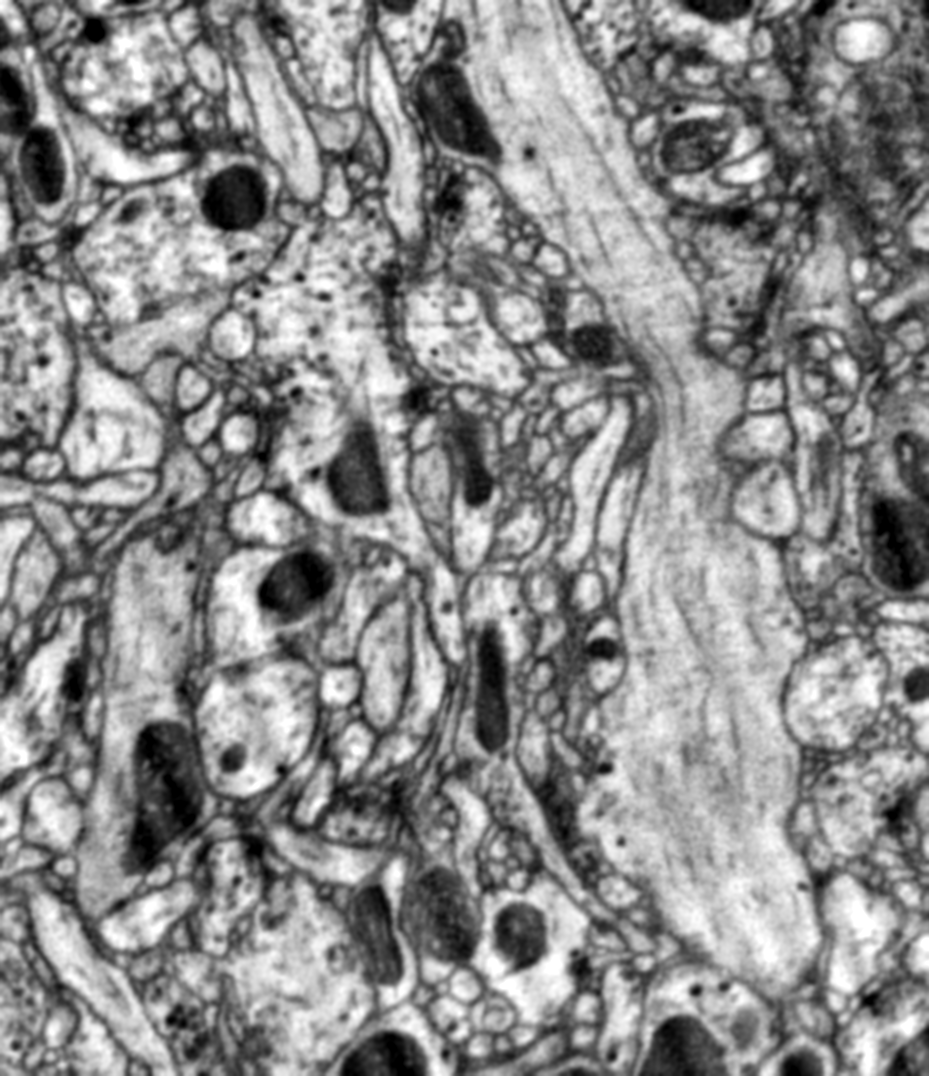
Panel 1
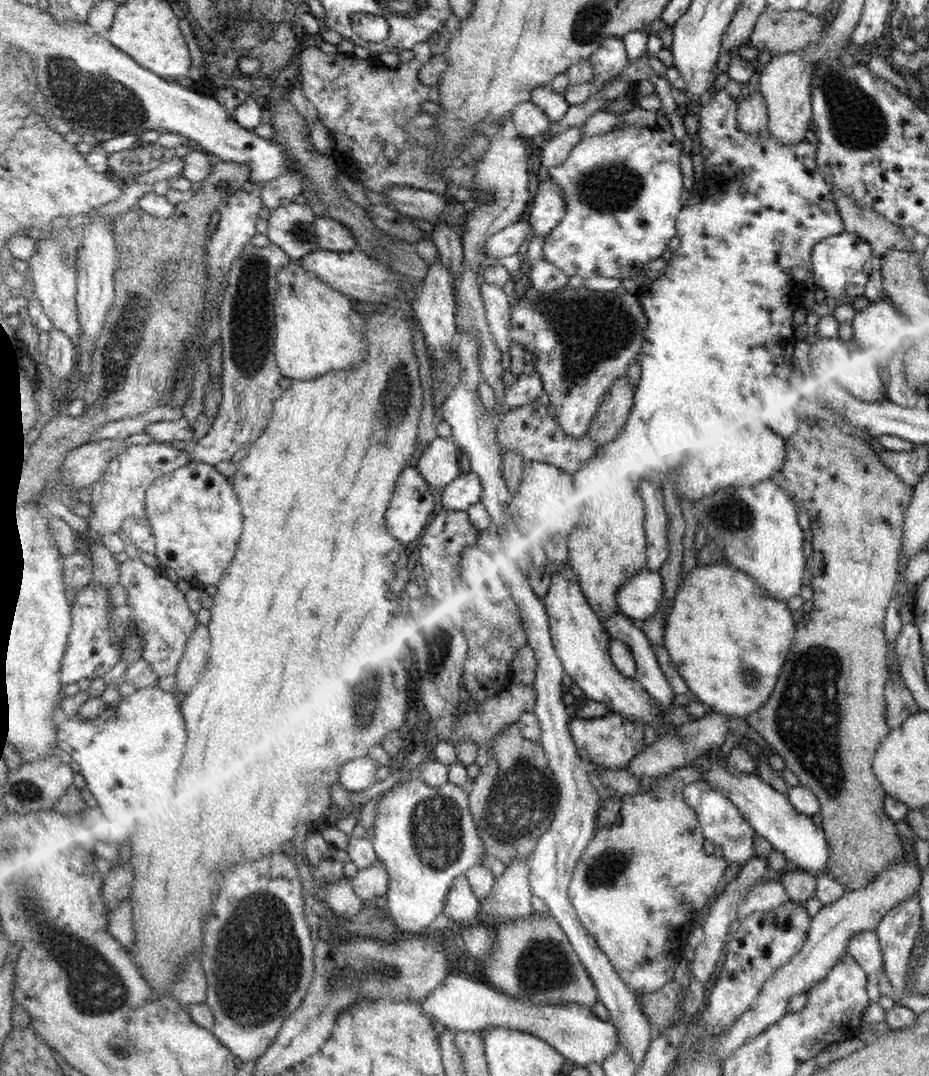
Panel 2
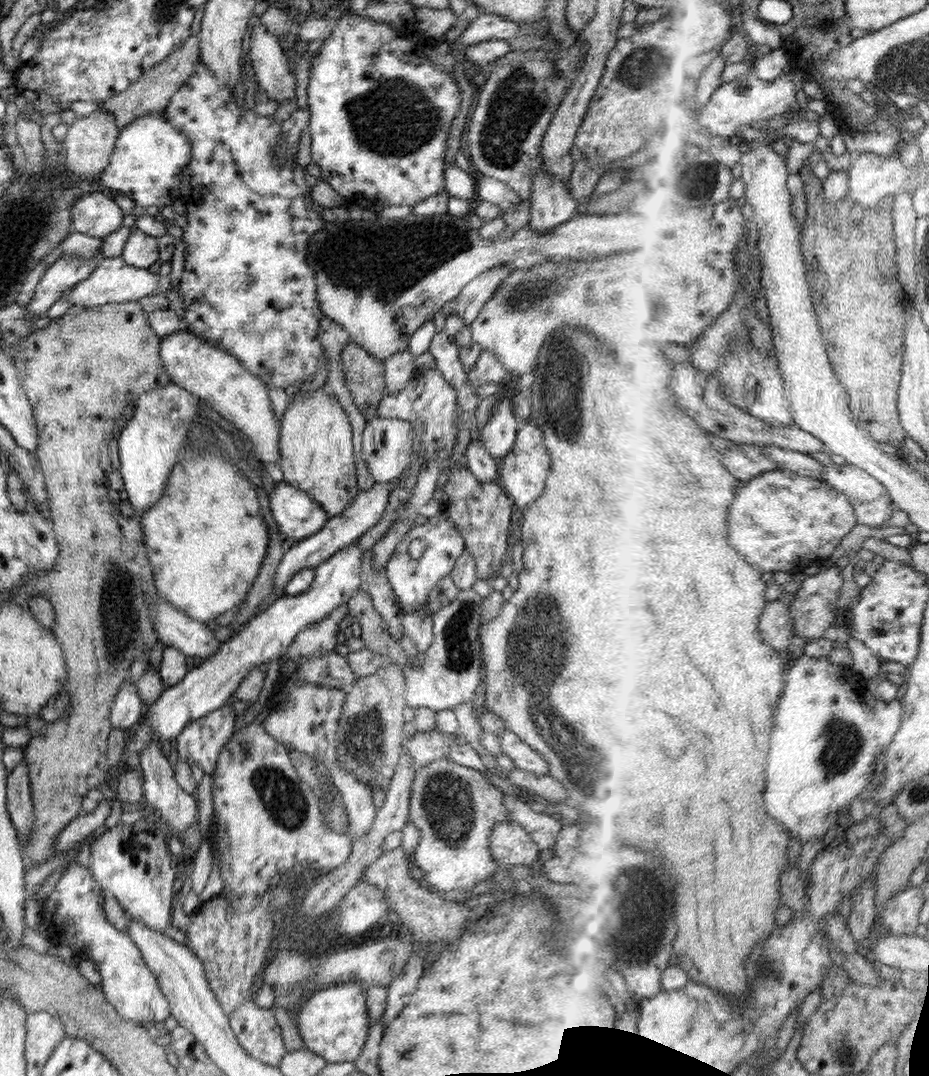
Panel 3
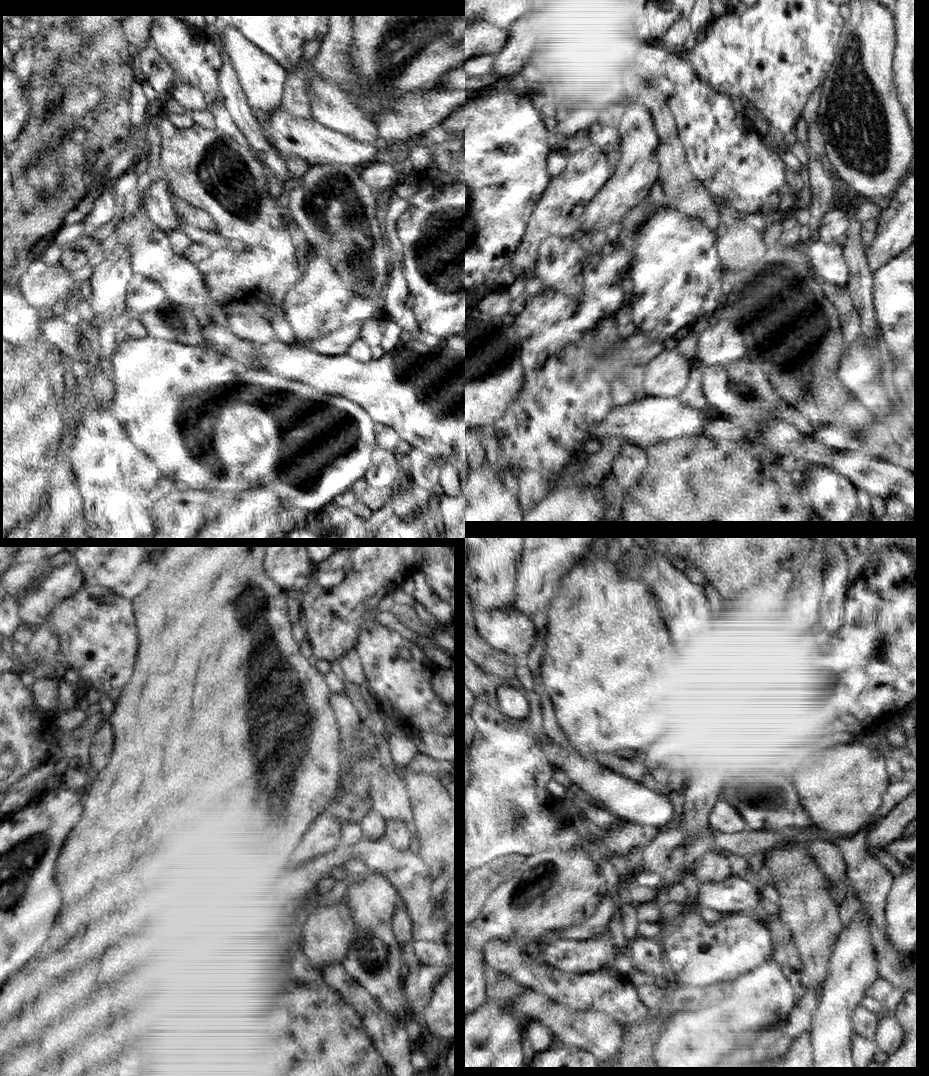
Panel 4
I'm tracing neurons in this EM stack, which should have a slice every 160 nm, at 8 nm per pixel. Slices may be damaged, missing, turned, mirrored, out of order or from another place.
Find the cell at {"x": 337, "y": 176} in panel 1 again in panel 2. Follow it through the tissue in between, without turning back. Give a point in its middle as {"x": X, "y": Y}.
{"x": 751, "y": 113}

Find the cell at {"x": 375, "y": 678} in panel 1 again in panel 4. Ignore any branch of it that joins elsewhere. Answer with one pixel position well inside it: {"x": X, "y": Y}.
{"x": 490, "y": 514}

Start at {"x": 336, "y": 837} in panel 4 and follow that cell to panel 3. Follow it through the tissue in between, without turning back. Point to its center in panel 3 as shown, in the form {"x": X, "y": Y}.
{"x": 528, "y": 759}

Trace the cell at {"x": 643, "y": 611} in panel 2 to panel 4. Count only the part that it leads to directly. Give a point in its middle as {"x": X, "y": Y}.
{"x": 509, "y": 632}

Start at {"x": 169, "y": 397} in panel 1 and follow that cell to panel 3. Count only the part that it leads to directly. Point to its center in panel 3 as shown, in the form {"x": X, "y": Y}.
{"x": 90, "y": 142}

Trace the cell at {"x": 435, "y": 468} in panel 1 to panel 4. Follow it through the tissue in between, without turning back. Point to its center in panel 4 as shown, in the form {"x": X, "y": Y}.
{"x": 455, "y": 514}

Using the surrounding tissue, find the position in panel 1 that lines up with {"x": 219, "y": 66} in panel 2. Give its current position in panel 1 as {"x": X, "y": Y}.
{"x": 889, "y": 232}

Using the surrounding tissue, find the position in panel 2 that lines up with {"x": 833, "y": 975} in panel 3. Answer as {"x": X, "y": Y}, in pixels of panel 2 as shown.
{"x": 25, "y": 985}

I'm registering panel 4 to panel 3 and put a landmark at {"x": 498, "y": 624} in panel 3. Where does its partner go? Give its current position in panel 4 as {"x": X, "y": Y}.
{"x": 314, "y": 702}

